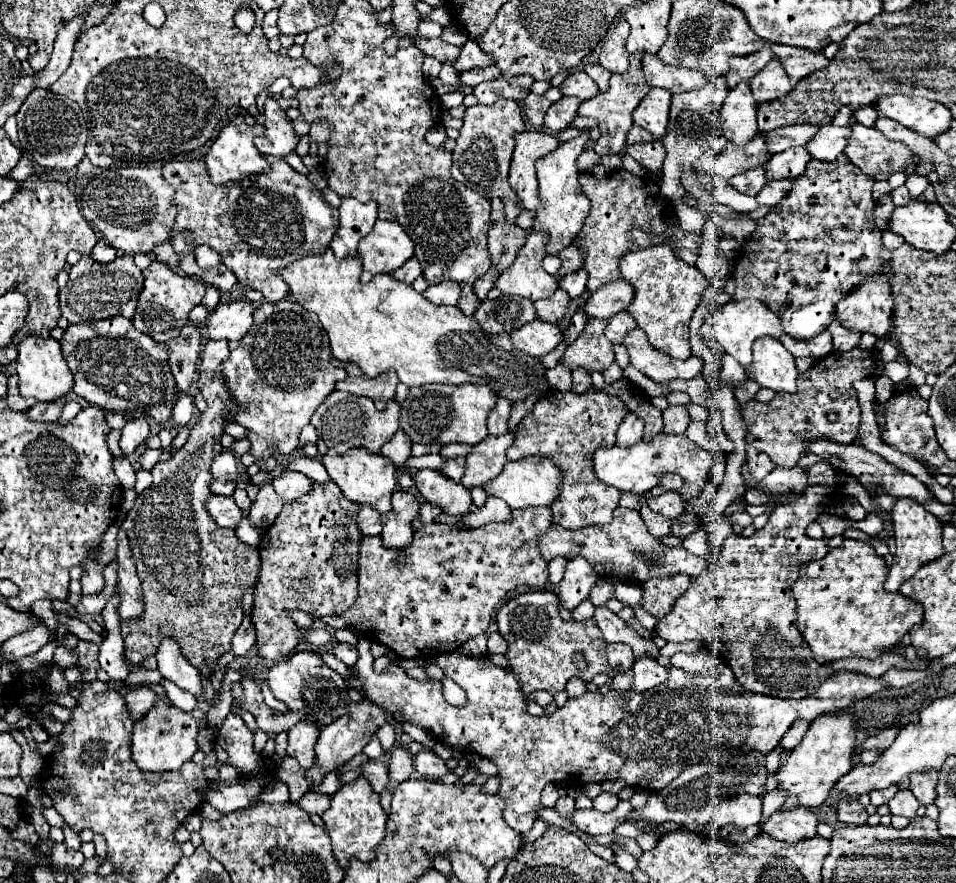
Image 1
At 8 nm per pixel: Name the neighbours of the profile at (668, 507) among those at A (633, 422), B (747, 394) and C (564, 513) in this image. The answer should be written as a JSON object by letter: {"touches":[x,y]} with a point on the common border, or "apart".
{"A":"apart","B":"apart","C":"apart"}

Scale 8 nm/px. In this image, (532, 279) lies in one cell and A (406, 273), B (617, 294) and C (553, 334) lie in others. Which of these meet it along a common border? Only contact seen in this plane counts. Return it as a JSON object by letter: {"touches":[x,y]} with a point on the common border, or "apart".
{"A":"apart","B":"apart","C":"apart"}

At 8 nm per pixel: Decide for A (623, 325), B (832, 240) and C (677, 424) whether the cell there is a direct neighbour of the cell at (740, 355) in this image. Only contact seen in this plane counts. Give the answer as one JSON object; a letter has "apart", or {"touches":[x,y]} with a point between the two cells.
{"A":"apart","B":{"touches":[767,306]},"C":"apart"}

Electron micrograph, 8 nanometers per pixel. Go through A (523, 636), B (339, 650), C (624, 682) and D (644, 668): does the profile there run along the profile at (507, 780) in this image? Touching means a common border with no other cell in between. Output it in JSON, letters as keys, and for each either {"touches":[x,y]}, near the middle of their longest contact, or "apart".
{"A":{"touches":[518,680]},"B":{"touches":[357,656]},"C":{"touches":[621,689]},"D":{"touches":[653,687]}}

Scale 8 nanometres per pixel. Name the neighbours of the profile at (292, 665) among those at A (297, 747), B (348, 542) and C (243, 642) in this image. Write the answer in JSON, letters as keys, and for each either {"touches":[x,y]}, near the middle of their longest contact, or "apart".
{"A":{"touches":[313,720]},"B":{"touches":[282,658]},"C":"apart"}

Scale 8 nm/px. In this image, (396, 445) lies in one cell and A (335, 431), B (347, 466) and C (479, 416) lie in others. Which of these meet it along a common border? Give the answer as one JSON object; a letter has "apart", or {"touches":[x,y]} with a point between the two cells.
{"A":{"touches":[388,440]},"B":{"touches":[390,461]},"C":{"touches":[406,435]}}

